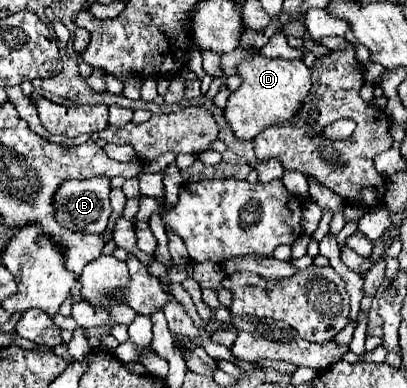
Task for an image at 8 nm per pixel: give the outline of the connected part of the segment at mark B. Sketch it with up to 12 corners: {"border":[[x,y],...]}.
{"border":[[110,179],[66,181],[56,221],[78,233],[108,227]]}

